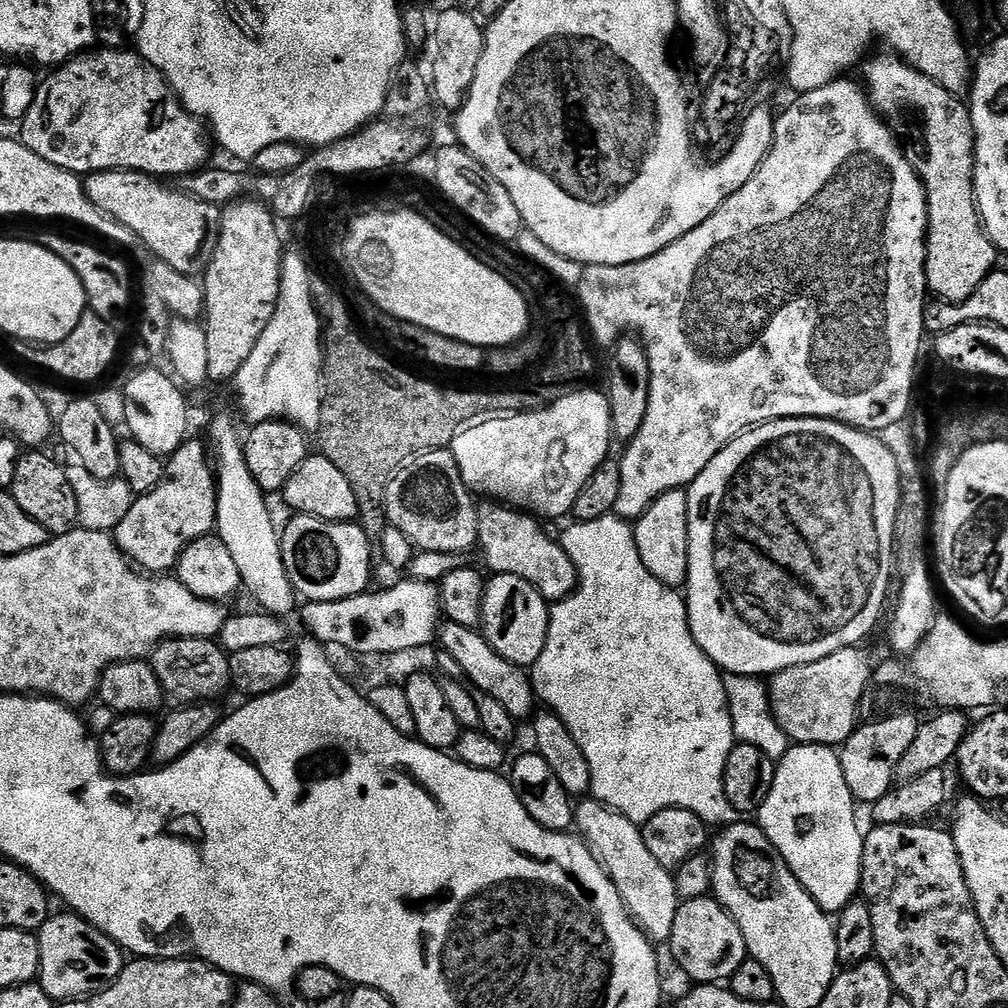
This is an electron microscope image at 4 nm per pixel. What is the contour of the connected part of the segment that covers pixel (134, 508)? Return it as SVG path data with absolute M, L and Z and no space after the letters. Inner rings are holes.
M193 438L185 439L184 445L179 448L173 456L167 457L165 466L164 466L164 476L158 482L158 486L154 486L154 490L145 492L143 494L137 495L132 501L130 506L130 514L126 514L126 518L122 518L122 522L119 526L116 527L114 533L114 539L116 544L120 547L120 551L128 557L129 561L137 569L143 570L148 574L168 574L175 569L177 560L180 559L182 550L186 550L186 546L190 546L190 542L194 542L198 538L203 536L213 535L214 529L216 527L216 474L214 471L213 461L210 459L209 449L206 447L204 449L204 444L200 440L192 440Z

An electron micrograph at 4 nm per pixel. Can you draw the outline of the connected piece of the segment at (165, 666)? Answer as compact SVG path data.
M215 639L206 640L164 640L153 648L150 663L158 682L164 691L165 701L176 708L186 708L190 704L212 702L225 687L229 687L228 679L229 653L220 647Z

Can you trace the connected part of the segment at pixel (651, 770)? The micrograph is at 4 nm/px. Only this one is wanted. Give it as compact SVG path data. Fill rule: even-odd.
M613 514L594 518L594 522L572 522L569 525L569 528L563 529L562 543L566 554L574 562L578 583L572 595L551 605L546 646L542 646L542 654L538 654L538 662L532 664L530 679L537 701L545 709L559 716L566 730L570 730L574 742L578 742L578 750L586 754L586 762L590 766L592 775L591 795L605 808L620 812L638 826L643 826L650 818L654 818L658 810L667 808L690 810L698 814L698 818L702 818L705 824L715 826L717 829L729 828L731 824L741 823L742 814L724 797L724 771L726 762L730 758L730 750L734 747L732 719L726 702L724 676L721 669L717 668L716 663L696 645L696 639L692 637L685 597L677 589L667 588L665 584L658 582L658 578L654 578L654 574L650 574L650 570L642 566L642 558L638 554L636 545L636 534L629 521Z

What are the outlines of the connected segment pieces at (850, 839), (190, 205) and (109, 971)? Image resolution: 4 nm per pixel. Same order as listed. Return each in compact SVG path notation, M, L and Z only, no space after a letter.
M793 743L776 764L770 794L766 794L766 802L762 802L758 813L760 829L775 846L777 854L784 859L801 886L811 894L817 906L829 914L838 914L851 900L857 899L860 892L864 836L862 828L860 832L856 825L856 808L857 801L853 800L850 786L846 786L846 778L842 775L839 751L823 744Z
M93 172L83 181L84 193L108 216L129 228L166 266L178 274L199 277L208 263L220 237L221 209L215 204L195 200L175 187L163 188L159 179L142 172Z
M75 914L68 916L49 915L49 918L41 928L38 929L40 938L40 974L38 983L44 987L46 994L54 1002L61 1000L81 1000L84 996L95 996L124 969L126 953L119 944L114 943L105 932L98 931L94 925L87 924L82 917Z

